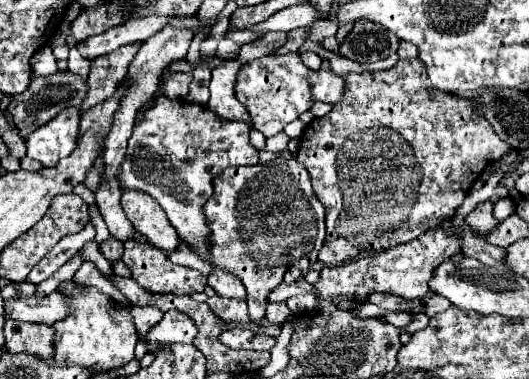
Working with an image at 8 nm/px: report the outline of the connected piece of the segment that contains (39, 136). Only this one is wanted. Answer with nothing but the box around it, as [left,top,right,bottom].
[25,108,79,166]

